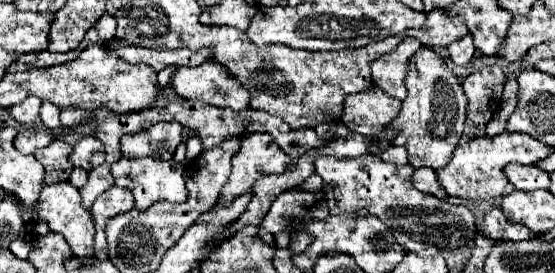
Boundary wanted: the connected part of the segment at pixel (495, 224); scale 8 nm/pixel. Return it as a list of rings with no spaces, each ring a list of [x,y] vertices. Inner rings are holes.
[[[493,208],[491,212],[485,214],[483,222],[479,224],[479,232],[485,234],[487,238],[493,238],[493,240],[511,240],[511,242],[537,238],[537,234],[531,232],[529,228],[507,220],[505,214],[501,212],[501,208]]]

